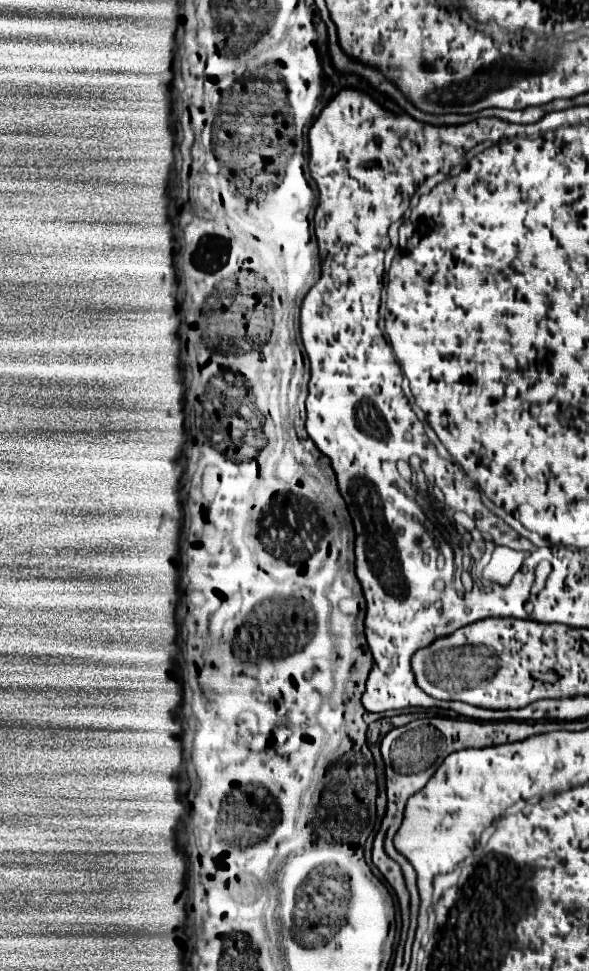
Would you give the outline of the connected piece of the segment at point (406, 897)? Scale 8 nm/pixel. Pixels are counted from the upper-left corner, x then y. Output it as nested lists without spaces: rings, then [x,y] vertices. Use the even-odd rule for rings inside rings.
[[[376,836],[374,842],[374,850],[372,850],[372,862],[378,866],[378,870],[384,874],[384,878],[390,882],[390,886],[396,890],[398,898],[400,898],[400,908],[402,908],[402,920],[408,922],[406,918],[410,916],[410,894],[408,888],[404,884],[404,876],[400,870],[400,864],[396,860],[392,860],[386,850],[384,850],[384,836]],[[380,848],[380,850],[378,850]]]

